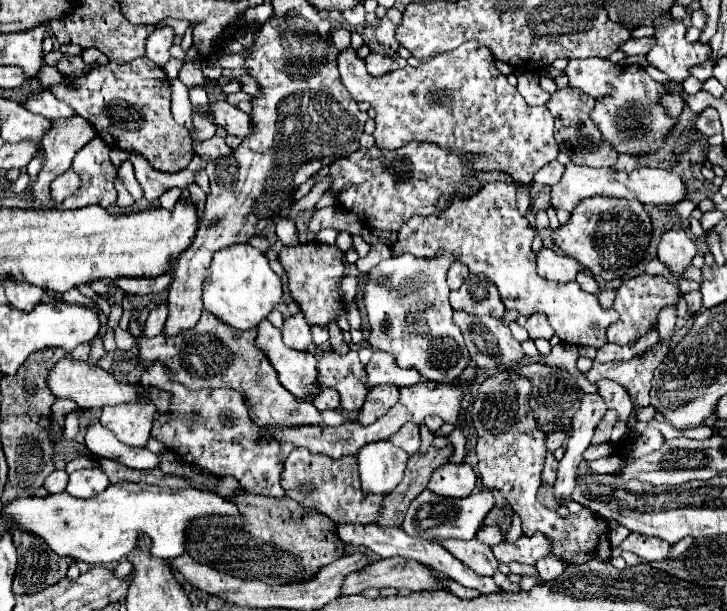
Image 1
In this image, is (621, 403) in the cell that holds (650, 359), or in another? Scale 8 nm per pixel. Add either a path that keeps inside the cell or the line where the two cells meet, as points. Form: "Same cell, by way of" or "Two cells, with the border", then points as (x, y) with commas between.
Two cells, with the border (596, 383), (604, 379), (614, 380), (615, 382), (618, 382), (629, 393), (629, 396), (631, 397), (631, 400), (635, 403), (635, 405)

